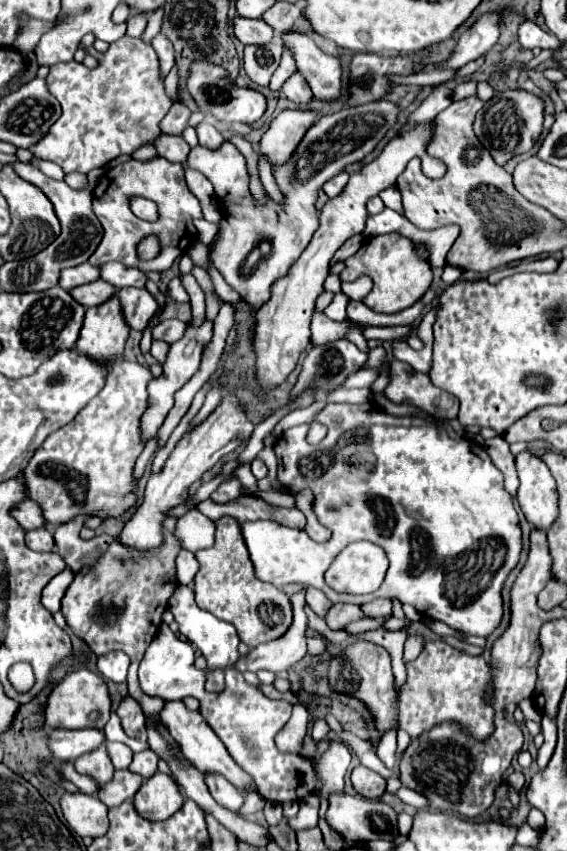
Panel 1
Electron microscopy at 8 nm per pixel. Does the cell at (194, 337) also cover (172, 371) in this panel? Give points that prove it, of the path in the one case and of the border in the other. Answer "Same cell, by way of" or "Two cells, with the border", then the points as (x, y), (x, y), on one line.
Same cell, by way of (181, 346)

